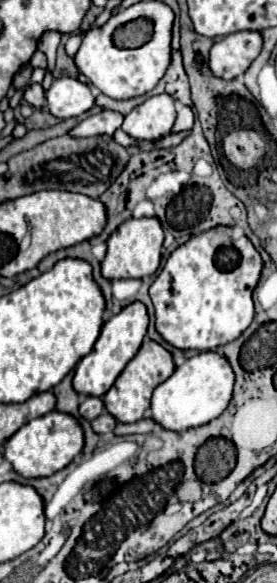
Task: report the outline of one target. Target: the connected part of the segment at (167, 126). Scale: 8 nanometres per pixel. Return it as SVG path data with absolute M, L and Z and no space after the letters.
M169 94L151 96L125 116L121 130L135 140L153 140L169 134L175 116L175 100Z

